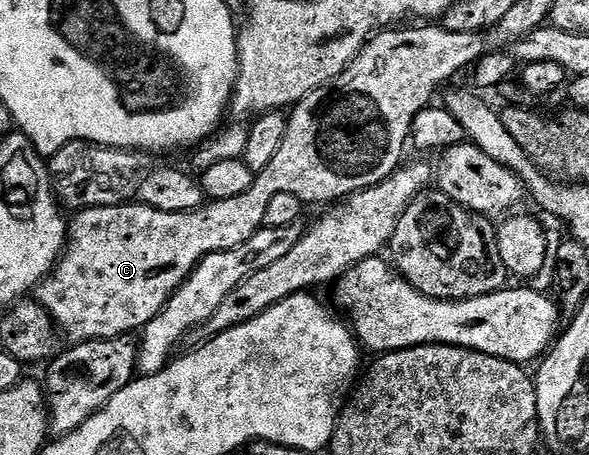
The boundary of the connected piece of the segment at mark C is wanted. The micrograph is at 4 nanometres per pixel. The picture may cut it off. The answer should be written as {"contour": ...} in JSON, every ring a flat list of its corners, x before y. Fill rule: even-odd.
{"contour":[[407,25,402,29,384,29,372,34,371,38,367,40,367,44,361,49,359,56,347,66,344,74,340,75,338,79,334,79,332,83,327,84,326,87,309,93,301,102,290,108,287,115,285,141,281,141,281,149,277,149,277,154,273,156,273,161,269,161,269,165,265,165,265,169,256,174,253,185,249,185,249,189,241,197,229,197,229,201,211,201,189,213,165,213,161,209,146,207,144,203,138,201,122,203,120,207,87,207,84,211,74,212,73,218,75,220,72,218,69,223,65,254,55,264,55,270,39,284,37,288,38,303,51,314,60,332,66,338,67,335,71,338,70,342,72,344,88,343,94,339,116,339,119,335,142,332,144,325,149,321,153,321,153,317,157,317,157,313,161,313,161,309,167,304,169,297,173,297,176,289,187,280,191,270,206,255,209,253,221,253,225,249,237,249,237,245,249,241,249,237,253,237,253,233,259,231,265,221,265,208,269,205,271,198,277,197,277,193,293,193,293,197,300,199,304,205,311,205,311,203,327,203,323,205,331,205,336,201,346,199,348,195,356,195,357,192,365,190,366,187,377,186,381,181,385,181,390,177,394,171,398,171,404,162,403,150,409,147,414,118,422,110,432,106,434,99,431,98,434,97,435,90,442,83,449,82,458,71,465,70,467,66,468,70,468,68,483,58,485,54,483,38,484,36,478,31,473,33,453,33,442,25]]}

